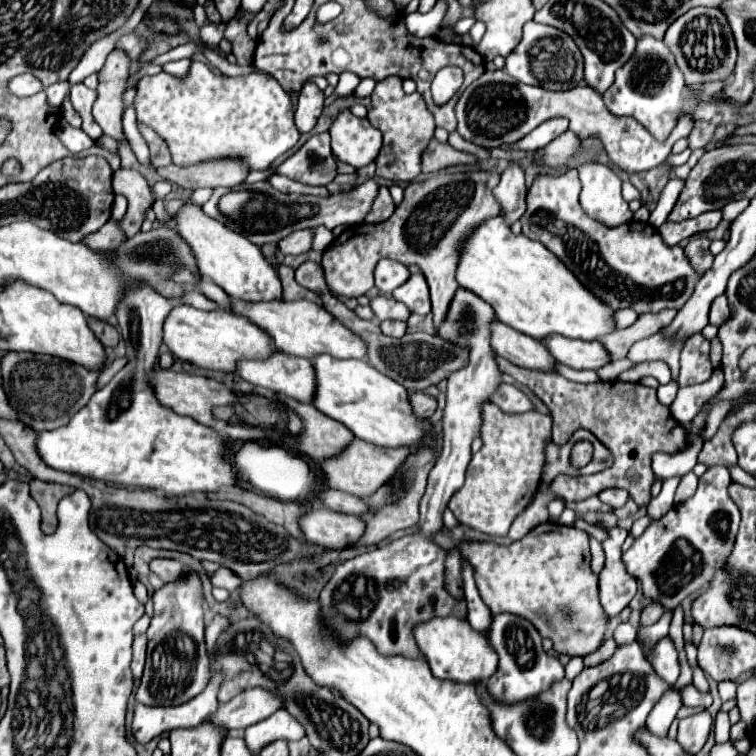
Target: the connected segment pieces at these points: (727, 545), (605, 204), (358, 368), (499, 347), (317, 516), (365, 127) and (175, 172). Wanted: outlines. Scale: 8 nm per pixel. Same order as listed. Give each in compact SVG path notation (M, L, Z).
M709 467L701 477L699 477L699 487L697 493L687 499L685 503L675 505L669 509L661 519L651 521L651 525L645 529L645 533L631 545L627 553L623 553L623 563L625 569L631 577L641 581L643 595L649 601L659 601L665 609L675 609L687 595L699 591L701 587L707 587L715 575L717 569L725 567L725 559L729 557L737 527L739 527L739 509L737 505L729 499L727 487L731 483L729 471L725 467Z
M599 161L583 163L577 171L583 183L581 207L587 215L607 227L617 227L633 219L633 213L621 195L621 179L609 165Z
M317 355L311 363L317 377L313 405L323 415L343 423L355 437L381 447L399 447L421 443L421 437L429 431L427 419L415 419L407 391L387 375L375 371L367 361L339 361L331 359L331 355Z
M499 321L491 323L491 347L499 357L511 361L517 367L553 371L553 365L557 363L555 359L551 359L543 343L531 339L529 335L513 331Z
M309 509L299 519L299 527L307 541L339 551L347 545L353 545L355 539L359 539L365 531L365 525L359 521L359 517L329 509Z
M349 109L335 117L329 133L333 155L355 169L369 165L381 149L381 131L367 119L355 117Z
M211 159L211 163L197 163L195 167L163 167L157 169L161 179L181 185L183 189L197 187L233 187L247 179L249 171L239 159Z

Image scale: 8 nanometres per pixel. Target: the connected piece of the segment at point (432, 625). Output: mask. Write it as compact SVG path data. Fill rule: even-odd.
M435 617L423 621L413 631L419 651L425 655L433 675L437 679L451 679L459 683L475 683L489 679L497 671L497 653L489 647L483 633L471 629L467 621L449 617Z

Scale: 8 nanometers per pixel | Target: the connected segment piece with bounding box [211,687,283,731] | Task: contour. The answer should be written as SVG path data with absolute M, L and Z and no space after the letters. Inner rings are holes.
M261 687L247 689L239 693L229 703L219 705L219 711L211 715L211 725L223 727L225 731L245 729L249 725L259 723L261 719L269 717L273 711L283 707L283 699L277 695L267 693Z

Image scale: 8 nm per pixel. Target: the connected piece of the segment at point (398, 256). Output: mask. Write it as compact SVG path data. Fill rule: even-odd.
M469 171L469 173L439 173L433 175L425 181L415 181L409 183L405 189L405 199L403 203L395 209L395 213L377 225L351 225L347 227L333 243L325 249L323 253L323 271L327 285L333 295L345 295L345 297L359 297L365 295L373 289L373 269L379 259L395 259L403 265L417 265L431 289L431 313L433 313L433 325L435 331L439 331L439 323L447 317L447 307L451 305L451 299L457 291L457 281L455 281L455 265L459 259L459 243L463 235L473 231L479 223L485 219L491 219L499 215L501 207L493 195L493 187L499 183L499 173L495 171Z

